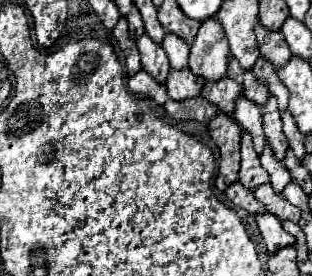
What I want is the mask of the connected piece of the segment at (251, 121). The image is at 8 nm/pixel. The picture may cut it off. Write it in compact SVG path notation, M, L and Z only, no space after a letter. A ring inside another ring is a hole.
M241 97L237 101L233 117L241 125L243 131L249 131L249 135L253 137L255 151L257 151L257 155L261 155L263 149L265 149L265 145L267 145L265 135L263 135L263 115L261 115L261 109L253 101Z

